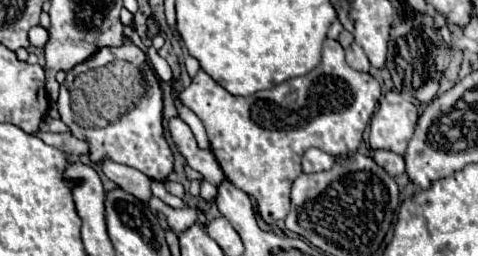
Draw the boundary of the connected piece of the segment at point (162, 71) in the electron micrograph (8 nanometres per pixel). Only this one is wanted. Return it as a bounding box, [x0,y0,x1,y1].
[149,48,173,82]

